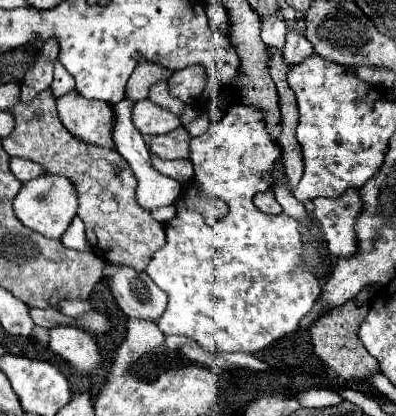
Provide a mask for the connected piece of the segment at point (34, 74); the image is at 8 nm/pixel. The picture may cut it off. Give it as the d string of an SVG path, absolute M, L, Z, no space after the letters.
M47 41L35 59L35 65L27 69L25 79L21 83L21 99L31 101L37 93L51 87L53 81L53 63L57 61L57 41Z

